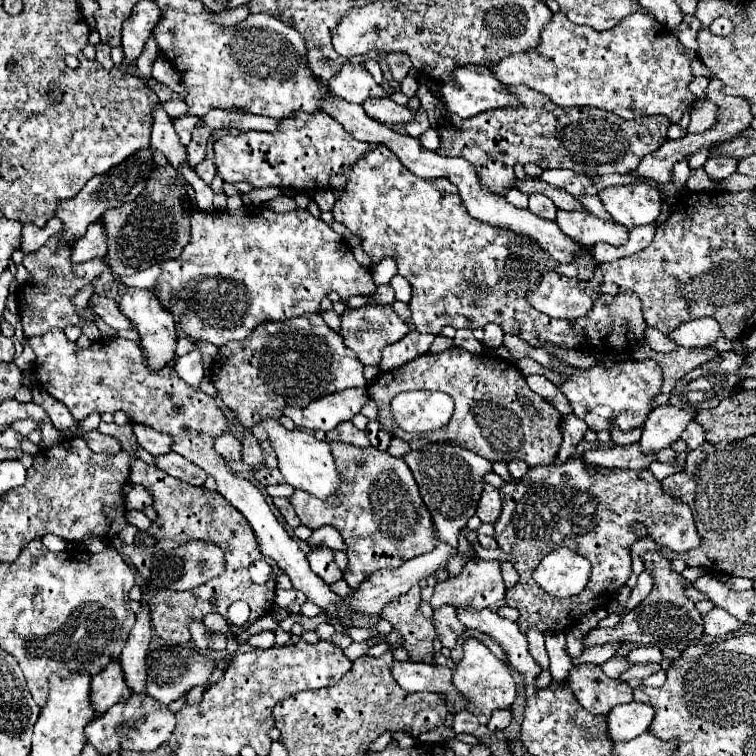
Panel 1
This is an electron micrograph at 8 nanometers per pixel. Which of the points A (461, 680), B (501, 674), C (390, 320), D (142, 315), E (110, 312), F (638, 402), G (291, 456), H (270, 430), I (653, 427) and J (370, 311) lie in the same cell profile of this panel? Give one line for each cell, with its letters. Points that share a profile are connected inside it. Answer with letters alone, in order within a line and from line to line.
A B
C J
D
E
F
G H
I

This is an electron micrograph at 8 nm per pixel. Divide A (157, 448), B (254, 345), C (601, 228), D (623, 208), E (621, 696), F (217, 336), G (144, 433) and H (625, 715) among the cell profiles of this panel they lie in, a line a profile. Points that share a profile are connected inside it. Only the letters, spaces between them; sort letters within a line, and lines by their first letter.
A G
B
C
D
E
F
H

